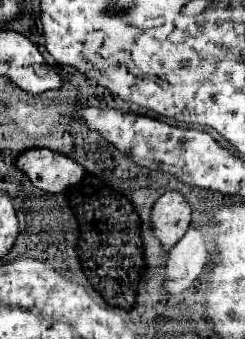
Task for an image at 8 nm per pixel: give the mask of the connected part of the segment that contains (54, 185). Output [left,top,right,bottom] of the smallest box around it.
[16,148,86,194]

